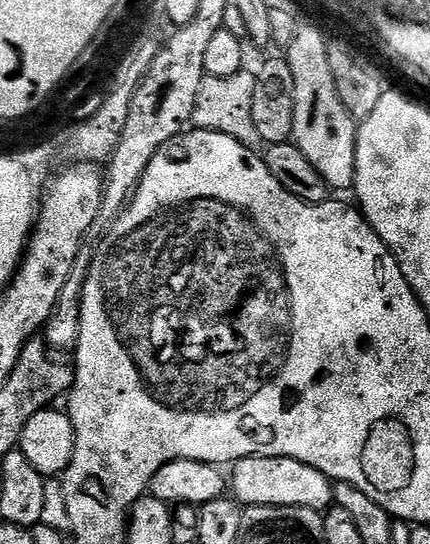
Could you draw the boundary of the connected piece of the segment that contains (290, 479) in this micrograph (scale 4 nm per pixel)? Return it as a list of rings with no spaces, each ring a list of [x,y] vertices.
[[[252,454],[232,463],[232,470],[231,494],[242,507],[294,506],[324,512],[333,505],[333,482],[323,472],[311,468],[311,464],[290,458],[261,458]]]

